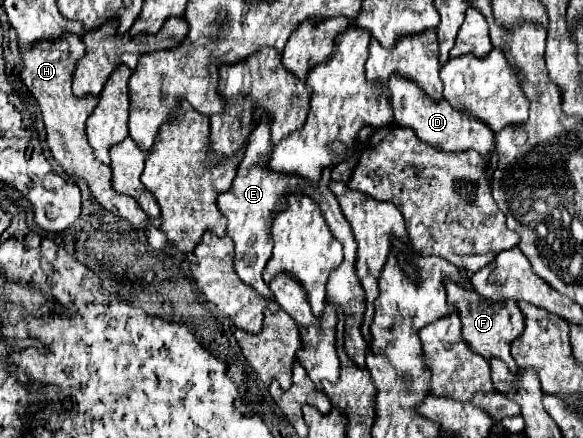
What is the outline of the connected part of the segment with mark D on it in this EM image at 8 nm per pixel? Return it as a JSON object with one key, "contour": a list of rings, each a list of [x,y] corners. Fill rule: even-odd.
{"contour":[[[391,74],[391,78],[387,80],[387,86],[391,90],[395,124],[405,126],[405,128],[413,128],[423,142],[427,142],[431,146],[441,146],[447,152],[477,150],[483,156],[491,156],[495,152],[493,132],[479,118],[455,110],[445,98],[441,102],[433,102],[427,94],[423,94],[423,90],[417,82],[411,82],[409,78],[403,78],[399,74]]]}

